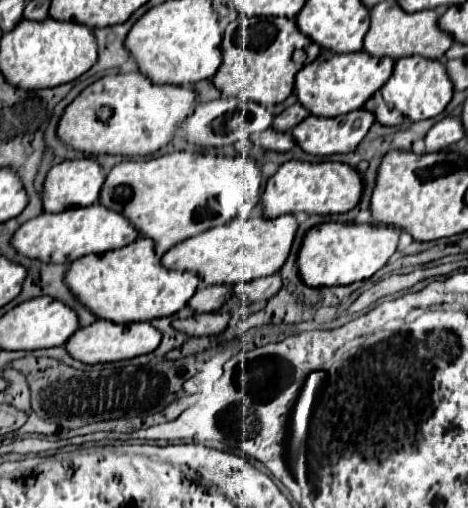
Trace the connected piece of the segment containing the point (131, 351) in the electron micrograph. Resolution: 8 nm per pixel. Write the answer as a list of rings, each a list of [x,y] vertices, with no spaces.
[[[95,320],[91,326],[79,328],[67,342],[65,350],[71,358],[83,364],[99,364],[99,362],[119,362],[129,360],[141,354],[153,352],[161,342],[161,332],[155,330],[149,322],[135,322],[135,324],[113,324],[107,320]]]

